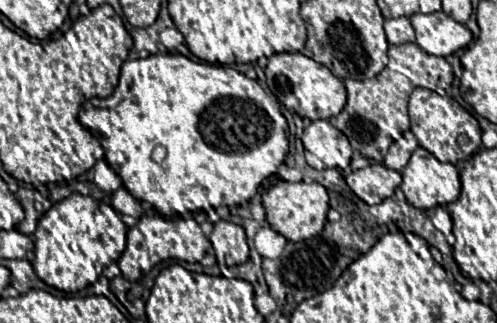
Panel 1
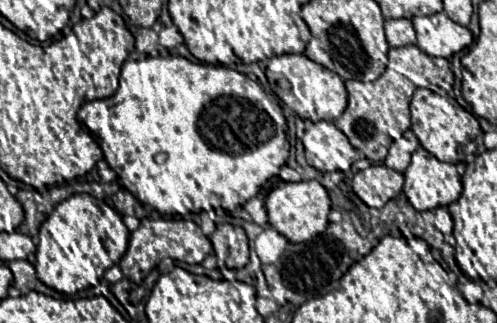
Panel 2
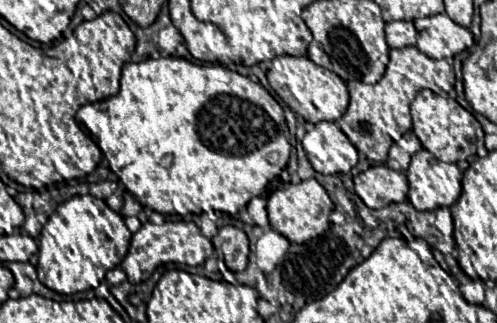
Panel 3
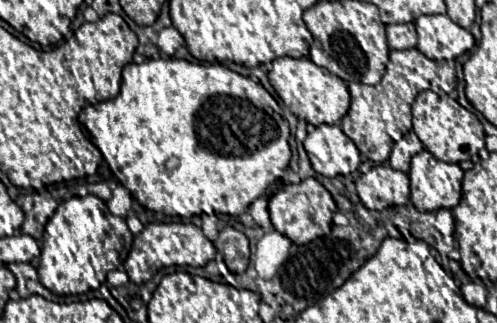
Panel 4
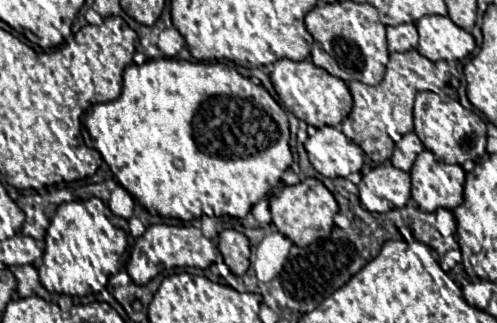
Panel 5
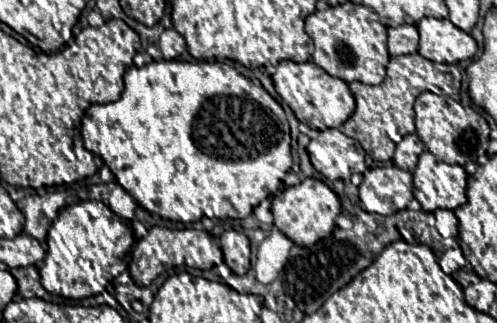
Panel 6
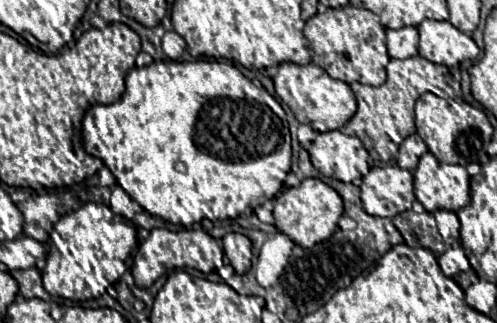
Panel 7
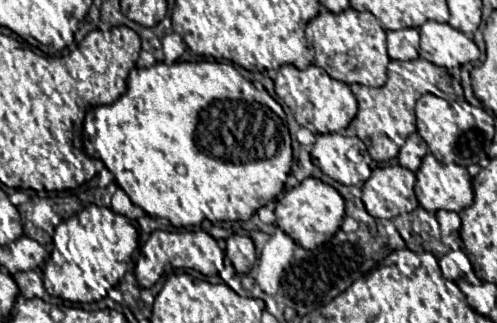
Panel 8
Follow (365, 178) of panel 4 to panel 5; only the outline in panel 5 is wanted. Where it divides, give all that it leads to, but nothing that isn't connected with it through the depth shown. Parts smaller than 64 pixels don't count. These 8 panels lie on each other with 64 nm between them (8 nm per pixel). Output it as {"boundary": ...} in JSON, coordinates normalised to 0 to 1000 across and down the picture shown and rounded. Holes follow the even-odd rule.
{"boundary":[[[761,514],[728,545],[724,619],[740,656],[781,656],[825,619],[825,539],[793,514]]]}

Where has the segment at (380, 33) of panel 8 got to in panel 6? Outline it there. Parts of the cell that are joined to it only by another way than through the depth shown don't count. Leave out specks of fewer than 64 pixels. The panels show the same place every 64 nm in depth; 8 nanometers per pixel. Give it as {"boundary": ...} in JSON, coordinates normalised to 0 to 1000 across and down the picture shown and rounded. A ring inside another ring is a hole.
{"boundary":[[[696,6],[684,19],[660,19],[656,31],[636,31],[632,43],[624,43],[616,56],[616,105],[632,130],[628,192],[640,198],[644,211],[652,211],[664,235],[684,241],[700,260],[712,248],[720,248],[728,260],[765,260],[773,248],[777,198],[785,186],[779,149],[779,84],[761,62],[761,50],[757,50],[757,37],[748,37],[748,25]]]}

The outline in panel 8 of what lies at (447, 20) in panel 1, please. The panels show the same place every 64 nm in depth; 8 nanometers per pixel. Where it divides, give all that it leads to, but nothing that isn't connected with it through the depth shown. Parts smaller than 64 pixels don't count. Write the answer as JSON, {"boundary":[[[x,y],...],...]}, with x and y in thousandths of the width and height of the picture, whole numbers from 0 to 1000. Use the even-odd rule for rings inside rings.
{"boundary":[[[857,68],[845,87],[845,180],[897,211],[922,211],[938,192],[958,192],[966,155],[938,105],[905,74]]]}

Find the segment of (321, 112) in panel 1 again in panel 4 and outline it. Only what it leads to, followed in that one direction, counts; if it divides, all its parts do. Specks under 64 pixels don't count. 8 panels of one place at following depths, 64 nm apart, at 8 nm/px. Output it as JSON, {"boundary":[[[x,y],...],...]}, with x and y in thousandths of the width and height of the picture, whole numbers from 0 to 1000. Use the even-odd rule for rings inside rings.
{"boundary":[[[579,173],[555,180],[547,192],[547,217],[539,241],[547,272],[567,303],[567,316],[588,341],[588,353],[632,390],[680,384],[704,334],[704,285],[696,260],[680,235],[664,229],[656,211],[636,204],[620,180],[604,180],[604,186],[592,186]]]}

